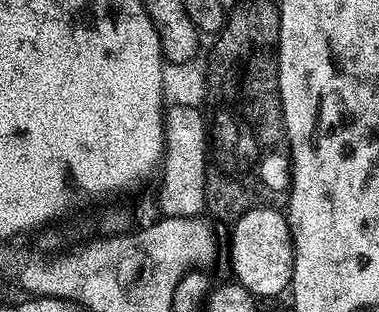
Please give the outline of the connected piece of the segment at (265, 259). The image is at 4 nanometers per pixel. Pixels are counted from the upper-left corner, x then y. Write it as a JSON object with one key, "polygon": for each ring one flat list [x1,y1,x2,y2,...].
{"polygon":[[258,206,235,219,232,230,232,270,235,281,257,296,280,294,292,284,292,233,279,209]]}

